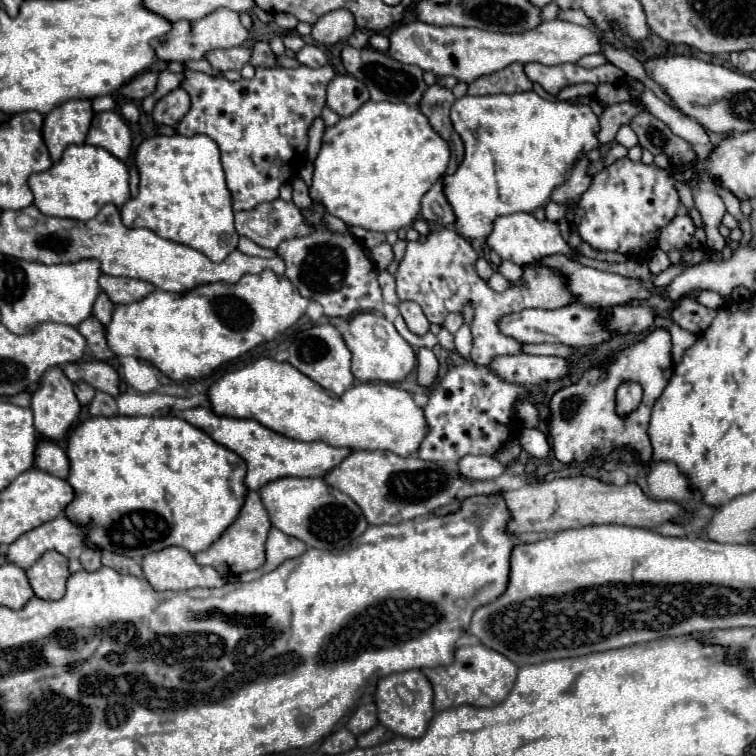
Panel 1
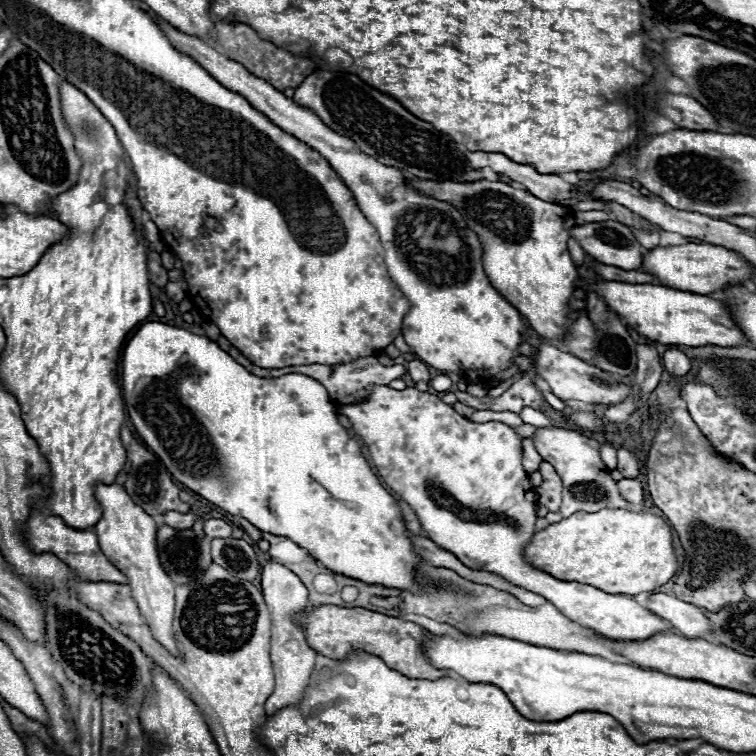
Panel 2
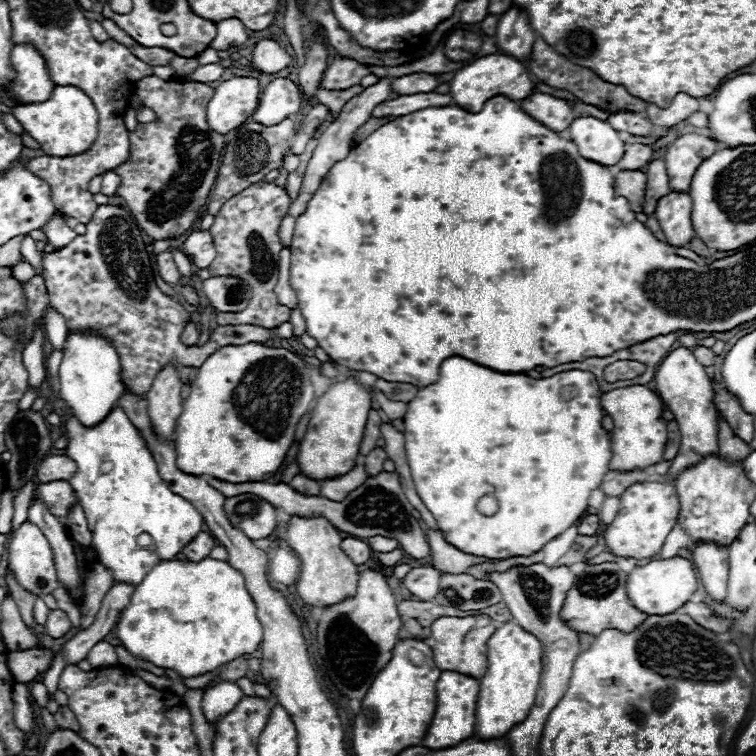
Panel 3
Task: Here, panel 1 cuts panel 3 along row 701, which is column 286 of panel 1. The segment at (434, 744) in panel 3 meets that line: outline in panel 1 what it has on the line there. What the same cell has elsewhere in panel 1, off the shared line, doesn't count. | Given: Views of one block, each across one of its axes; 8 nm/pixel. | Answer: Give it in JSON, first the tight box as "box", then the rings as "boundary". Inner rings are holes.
{"box":[170,408,350,490],"boundary":[[[188,408],[188,410],[170,410],[170,414],[190,422],[192,426],[204,430],[210,438],[214,438],[218,444],[226,446],[228,450],[236,452],[246,462],[246,488],[248,490],[260,490],[264,484],[296,476],[296,478],[308,478],[308,476],[324,476],[328,470],[332,470],[336,464],[340,464],[350,450],[348,448],[332,448],[326,442],[300,442],[286,438],[282,434],[276,434],[274,430],[268,430],[256,420],[240,420],[240,418],[228,418],[218,416],[208,408]]]}

